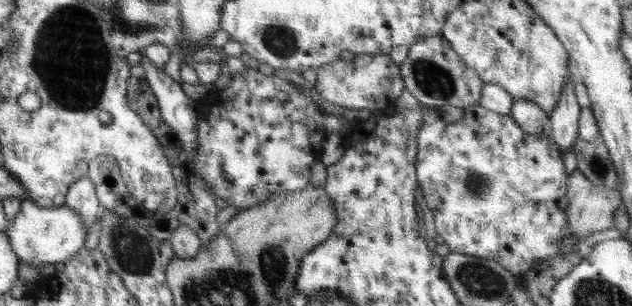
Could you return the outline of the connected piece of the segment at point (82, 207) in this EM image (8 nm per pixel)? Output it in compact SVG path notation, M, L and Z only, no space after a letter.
M87 175L69 186L65 204L81 216L83 224L87 226L87 231L97 219L96 213L101 212L101 205L95 193L95 185Z

